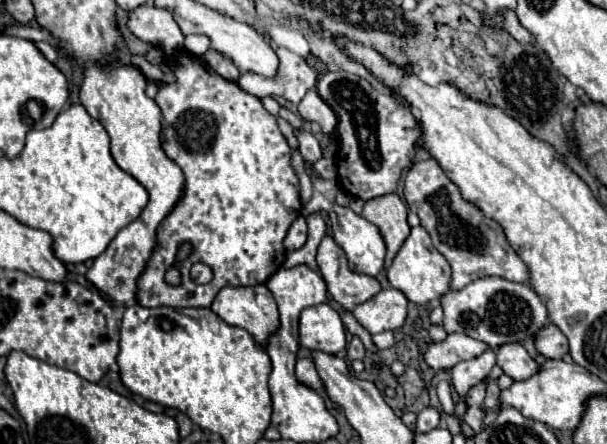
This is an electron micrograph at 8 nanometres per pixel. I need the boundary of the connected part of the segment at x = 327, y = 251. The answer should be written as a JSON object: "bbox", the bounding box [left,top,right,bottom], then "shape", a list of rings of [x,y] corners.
{"bbox":[317,235,381,311],"shape":[[[329,235],[323,237],[317,249],[317,263],[327,283],[328,293],[347,311],[353,311],[357,305],[381,291],[381,285],[375,277],[355,275],[347,267],[343,249]]]}

